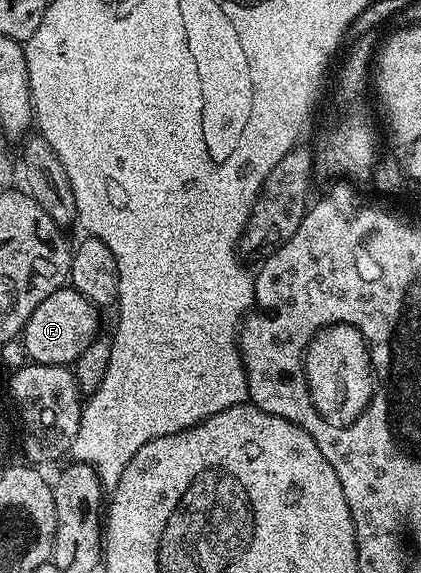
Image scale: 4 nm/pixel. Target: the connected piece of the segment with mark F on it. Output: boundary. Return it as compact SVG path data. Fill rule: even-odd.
M70 288L53 292L53 296L45 296L21 331L21 343L29 356L27 358L41 365L70 367L100 333L98 313L100 311L95 303Z

